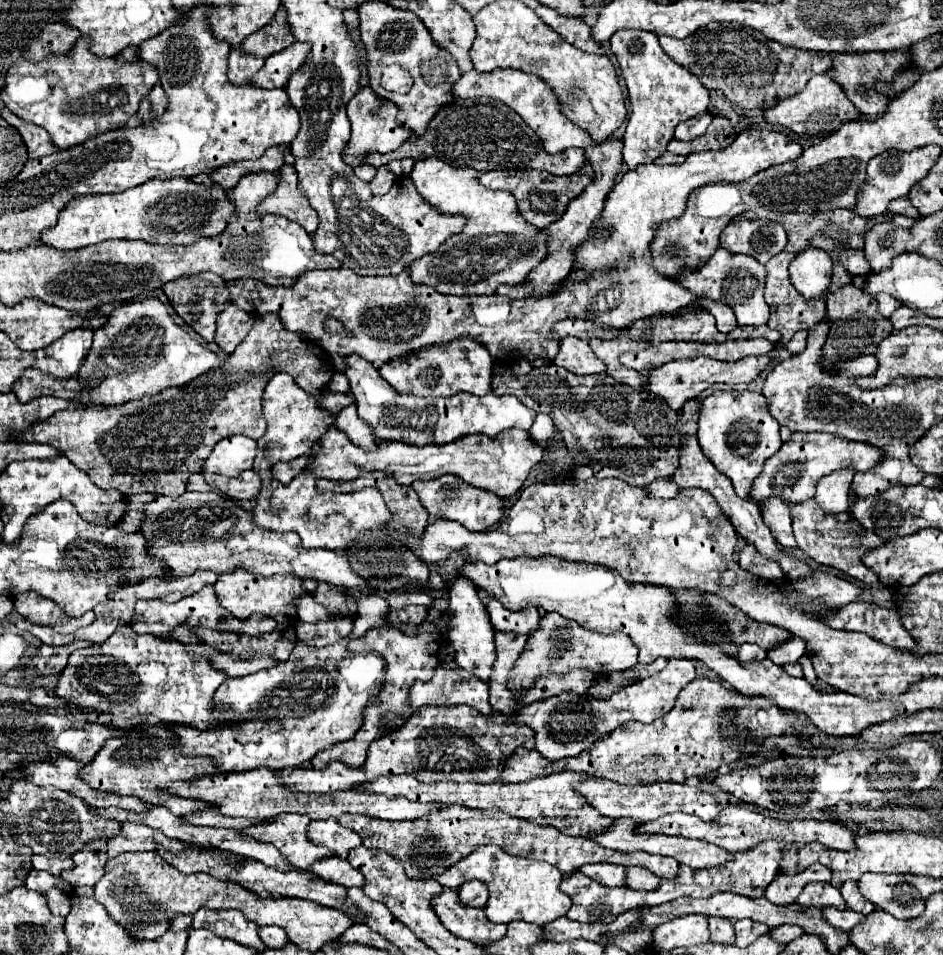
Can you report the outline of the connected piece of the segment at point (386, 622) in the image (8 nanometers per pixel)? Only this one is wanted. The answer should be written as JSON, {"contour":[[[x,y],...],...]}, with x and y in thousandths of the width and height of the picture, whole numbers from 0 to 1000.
{"contour":[[[400,622],[385,624],[381,626],[372,666],[343,679],[315,674],[306,691],[296,697],[275,702],[266,708],[239,712],[232,718],[232,725],[228,725],[228,733],[234,739],[243,739],[243,746],[232,750],[232,760],[226,764],[186,760],[190,783],[194,783],[194,790],[228,794],[234,808],[256,808],[277,802],[290,806],[315,804],[330,796],[338,785],[345,785],[355,777],[370,775],[383,762],[387,739],[391,739],[393,731],[404,725],[408,708],[406,689],[398,683],[370,683],[370,670],[404,655],[417,655],[432,666],[442,664],[442,653],[417,653],[410,643],[413,632],[408,626]]]}

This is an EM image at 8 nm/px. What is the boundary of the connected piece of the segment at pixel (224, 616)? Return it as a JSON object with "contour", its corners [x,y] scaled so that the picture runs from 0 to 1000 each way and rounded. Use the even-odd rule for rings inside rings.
{"contour":[[[215,614],[215,618],[207,620],[205,624],[198,624],[186,632],[177,632],[173,628],[145,628],[143,632],[143,643],[137,651],[141,655],[141,660],[145,664],[162,664],[169,668],[179,670],[181,660],[186,655],[192,653],[224,653],[226,660],[245,660],[245,662],[260,662],[266,666],[273,664],[281,664],[281,662],[290,662],[294,658],[294,651],[290,647],[283,647],[279,643],[270,643],[270,647],[260,647],[258,651],[253,651],[253,647],[245,647],[245,643],[241,643],[241,639],[236,639],[236,635],[232,635],[230,622],[226,618],[226,614]]]}

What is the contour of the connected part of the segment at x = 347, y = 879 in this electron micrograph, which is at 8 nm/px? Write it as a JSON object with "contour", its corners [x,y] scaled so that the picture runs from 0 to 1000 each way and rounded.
{"contour":[[[353,896],[353,898],[338,901],[330,907],[330,911],[334,911],[334,915],[338,915],[338,919],[347,924],[355,924],[366,930],[372,930],[372,928],[385,930],[385,915],[381,915],[381,911],[374,911],[374,907],[364,898]]]}

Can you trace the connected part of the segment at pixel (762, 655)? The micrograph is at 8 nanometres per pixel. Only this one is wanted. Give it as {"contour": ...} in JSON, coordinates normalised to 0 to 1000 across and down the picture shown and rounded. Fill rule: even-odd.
{"contour":[[[786,674],[784,676],[784,685],[782,685],[782,691],[788,693],[788,695],[794,695],[794,693],[807,693],[813,689],[813,683],[809,679],[805,679],[803,674]]]}

